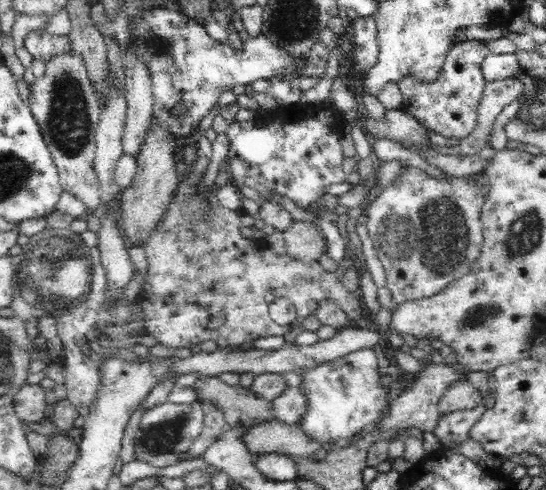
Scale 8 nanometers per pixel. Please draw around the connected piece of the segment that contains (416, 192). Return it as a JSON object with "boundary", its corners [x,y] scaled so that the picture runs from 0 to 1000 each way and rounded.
{"boundary":[[[749,341],[723,365],[723,373],[703,382],[692,404],[667,418],[663,449],[698,531],[707,561],[705,590],[714,594],[720,616],[731,620],[793,606],[861,553],[883,510],[879,439],[886,380],[885,351],[861,361],[828,361],[819,355],[815,365],[800,365],[775,345]]]}

